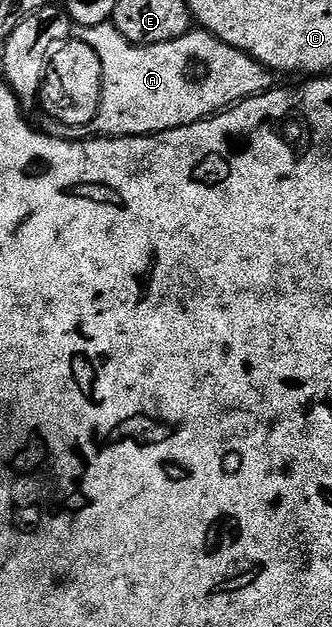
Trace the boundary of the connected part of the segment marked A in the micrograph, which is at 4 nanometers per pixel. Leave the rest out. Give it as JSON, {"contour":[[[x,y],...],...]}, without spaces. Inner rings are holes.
{"contour":[[[112,24],[86,26],[80,31],[79,38],[89,44],[98,53],[100,63],[102,64],[101,107],[98,108],[98,115],[95,116],[91,125],[92,133],[102,138],[143,138],[151,134],[163,134],[164,131],[161,129],[161,126],[164,126],[166,130],[174,130],[180,127],[177,122],[180,122],[182,126],[190,126],[191,124],[200,122],[197,114],[203,115],[204,119],[211,118],[214,114],[228,107],[235,106],[238,102],[244,102],[245,99],[252,98],[254,94],[264,94],[265,91],[274,89],[275,86],[275,82],[273,82],[275,74],[269,67],[261,62],[257,62],[250,54],[245,54],[243,51],[234,48],[234,46],[228,46],[226,42],[220,42],[214,34],[200,28],[185,34],[179,40],[171,40],[167,44],[155,44],[154,46],[136,46],[135,44],[131,44]]]}

